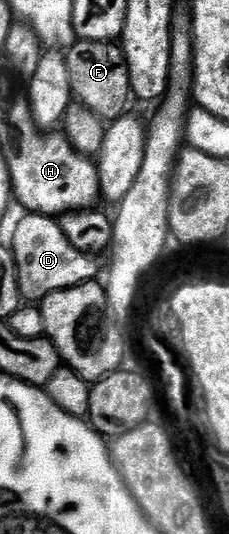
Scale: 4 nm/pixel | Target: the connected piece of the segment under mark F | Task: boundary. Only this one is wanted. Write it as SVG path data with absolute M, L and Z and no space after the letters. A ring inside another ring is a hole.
M76 41L74 45L66 51L67 67L70 70L71 89L74 97L79 98L84 107L92 110L98 117L104 120L114 120L124 117L128 113L127 105L133 102L131 93L131 77L129 76L129 68L127 67L127 57L123 54L122 45L110 42L85 42Z

